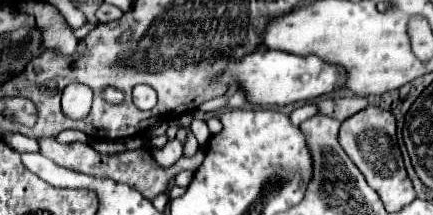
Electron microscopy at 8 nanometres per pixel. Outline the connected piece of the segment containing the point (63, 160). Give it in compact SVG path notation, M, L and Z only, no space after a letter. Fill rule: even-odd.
M39 137L37 139L39 143L39 153L49 157L51 161L55 161L57 165L61 167L67 167L67 169L73 169L77 173L85 173L85 175L91 175L91 177L105 177L105 179L113 179L117 183L125 183L125 185L131 185L133 189L139 189L143 193L143 197L147 199L153 199L155 195L159 193L165 193L167 189L167 183L181 171L197 171L197 167L203 163L205 159L205 153L199 149L193 157L181 157L175 165L171 167L161 167L155 163L153 155L147 151L147 149L137 149L137 151L131 151L131 153L121 153L119 157L99 157L89 145L85 143L59 143L55 137Z

